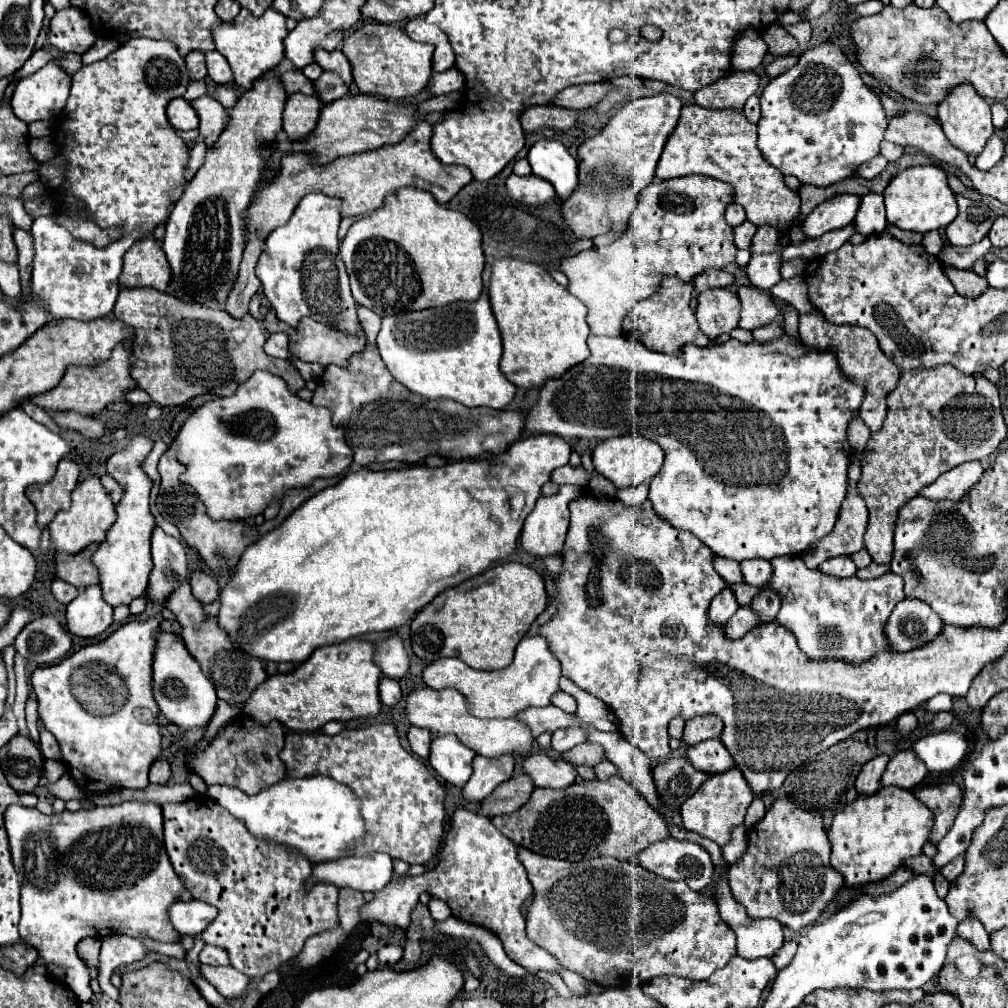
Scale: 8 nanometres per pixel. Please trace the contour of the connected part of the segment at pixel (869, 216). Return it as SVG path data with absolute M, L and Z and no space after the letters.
M869 192L865 196L861 196L859 202L859 210L855 216L855 226L857 232L871 236L871 234L879 234L885 230L887 220L885 220L885 206L883 206L883 196Z

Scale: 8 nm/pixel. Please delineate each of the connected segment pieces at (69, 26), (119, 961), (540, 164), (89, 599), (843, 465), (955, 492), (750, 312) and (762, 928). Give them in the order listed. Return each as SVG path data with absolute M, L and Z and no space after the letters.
M81 8L57 10L49 24L49 44L61 52L83 54L95 44L91 20Z
M105 936L103 946L101 946L101 956L99 956L99 982L109 984L109 976L117 966L129 966L147 956L145 946L131 936Z
M539 140L527 154L533 174L549 180L559 198L567 198L577 186L577 160L557 140Z
M89 586L67 604L65 628L81 638L95 638L113 624L113 608L101 598L99 586Z
M783 328L783 334L777 336L777 340L769 340L769 342L753 340L749 344L743 344L735 338L729 338L727 342L721 342L721 344L713 342L705 348L687 344L681 356L667 356L667 354L647 350L637 340L627 340L627 336L617 336L617 338L589 336L587 344L591 350L591 356L587 358L587 362L577 364L575 368L565 372L561 378L547 380L545 386L541 388L541 398L529 410L529 416L527 416L525 428L529 432L545 432L545 434L557 434L563 438L587 438L587 440L607 440L607 438L623 436L623 434L639 434L657 442L665 450L665 462L663 462L663 468L649 484L649 500L655 512L663 520L667 520L671 526L693 532L717 556L727 556L737 562L753 560L753 558L773 560L775 556L797 556L797 554L803 554L807 548L811 548L811 544L815 544L817 540L821 540L833 530L835 520L839 516L841 502L845 500L845 494L847 494L847 484L849 484L847 468L853 456L853 448L847 442L847 426L859 414L861 402L865 398L865 390L861 388L861 384L853 382L849 376L843 374L831 350L821 352L817 348L811 348L801 338L791 338L785 332L785 328Z
M965 462L955 466L953 470L941 474L937 482L927 486L927 492L919 492L929 500L953 500L959 502L969 494L969 490L981 480L985 468L981 462Z
M737 286L737 298L741 302L739 328L755 330L779 316L777 304L765 290L759 290L755 286Z
M723 876L717 892L715 902L719 906L721 918L731 926L737 936L737 954L741 958L771 958L785 942L785 932L779 920L751 920L739 902L733 900L727 876Z

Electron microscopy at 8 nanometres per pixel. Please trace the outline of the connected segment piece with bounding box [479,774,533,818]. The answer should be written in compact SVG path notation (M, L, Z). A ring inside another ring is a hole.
M517 774L511 780L507 780L507 784L499 784L499 788L495 788L495 792L491 792L491 796L483 800L483 804L479 804L479 814L493 818L517 812L531 798L531 792L531 778L527 774Z

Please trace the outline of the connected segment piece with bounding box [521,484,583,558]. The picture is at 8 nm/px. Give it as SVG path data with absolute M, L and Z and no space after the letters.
M565 484L559 488L559 492L555 496L541 496L537 500L535 510L527 516L525 526L523 526L523 534L521 534L521 546L525 552L537 556L537 558L547 558L547 556L559 556L565 544L565 536L567 536L567 528L569 528L569 510L567 504L571 500L575 500L579 494L583 492L581 486L571 486Z

